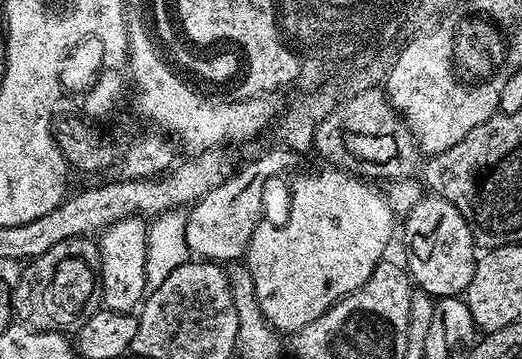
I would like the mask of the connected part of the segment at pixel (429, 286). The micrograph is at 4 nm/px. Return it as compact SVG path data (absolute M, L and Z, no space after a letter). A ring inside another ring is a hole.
M427 195L404 216L406 222L406 260L410 279L421 291L433 298L461 297L476 263L476 245L470 223L452 202L441 196Z

